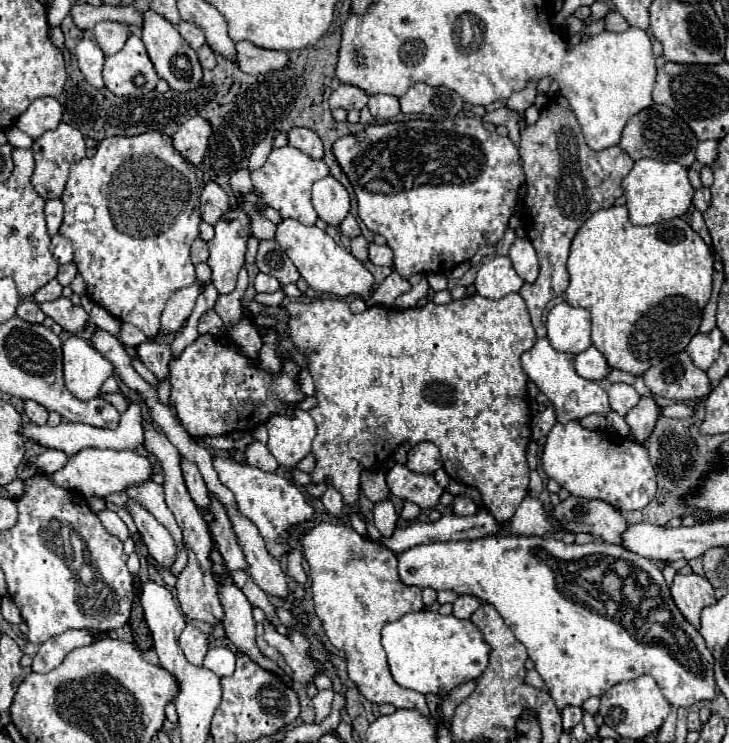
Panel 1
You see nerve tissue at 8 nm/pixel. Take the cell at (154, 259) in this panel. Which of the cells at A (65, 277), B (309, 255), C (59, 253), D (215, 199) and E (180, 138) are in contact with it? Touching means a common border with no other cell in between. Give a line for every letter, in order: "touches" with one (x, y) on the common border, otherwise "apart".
A: touches (76, 266)
B: apart
C: touches (70, 242)
D: touches (199, 203)
E: touches (181, 154)

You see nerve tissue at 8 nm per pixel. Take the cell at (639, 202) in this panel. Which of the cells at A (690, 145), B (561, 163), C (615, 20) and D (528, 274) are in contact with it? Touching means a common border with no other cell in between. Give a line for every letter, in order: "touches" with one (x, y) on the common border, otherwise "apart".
A: touches (662, 161)
B: touches (625, 177)
C: apart
D: apart

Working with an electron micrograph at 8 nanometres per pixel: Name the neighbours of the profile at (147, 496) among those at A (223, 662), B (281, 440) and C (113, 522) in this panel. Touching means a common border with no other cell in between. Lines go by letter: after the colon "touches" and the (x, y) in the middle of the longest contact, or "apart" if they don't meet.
A: apart
B: apart
C: apart

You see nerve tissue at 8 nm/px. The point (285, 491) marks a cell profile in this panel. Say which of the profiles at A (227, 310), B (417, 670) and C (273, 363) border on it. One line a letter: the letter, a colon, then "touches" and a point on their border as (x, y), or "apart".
A: apart
B: apart
C: apart

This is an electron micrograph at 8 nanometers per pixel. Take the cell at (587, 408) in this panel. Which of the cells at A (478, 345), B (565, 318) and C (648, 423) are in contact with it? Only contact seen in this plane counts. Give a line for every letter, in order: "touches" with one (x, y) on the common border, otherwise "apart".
A: touches (520, 361)
B: touches (557, 349)
C: touches (627, 425)

